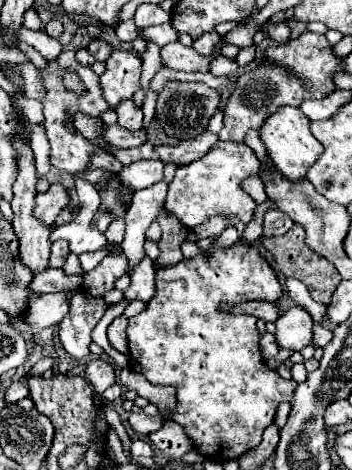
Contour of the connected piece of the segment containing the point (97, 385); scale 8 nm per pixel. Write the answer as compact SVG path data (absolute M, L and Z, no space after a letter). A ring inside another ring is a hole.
M95 358L87 364L87 380L93 384L97 394L103 394L115 382L115 366L109 360Z

